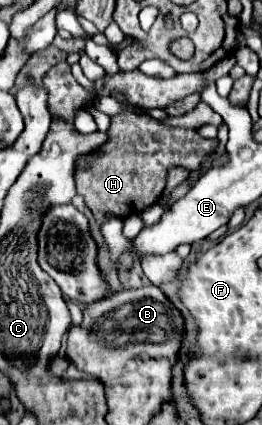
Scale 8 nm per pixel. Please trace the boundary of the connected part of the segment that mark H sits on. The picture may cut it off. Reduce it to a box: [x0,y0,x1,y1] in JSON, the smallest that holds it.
[74,113,218,225]

